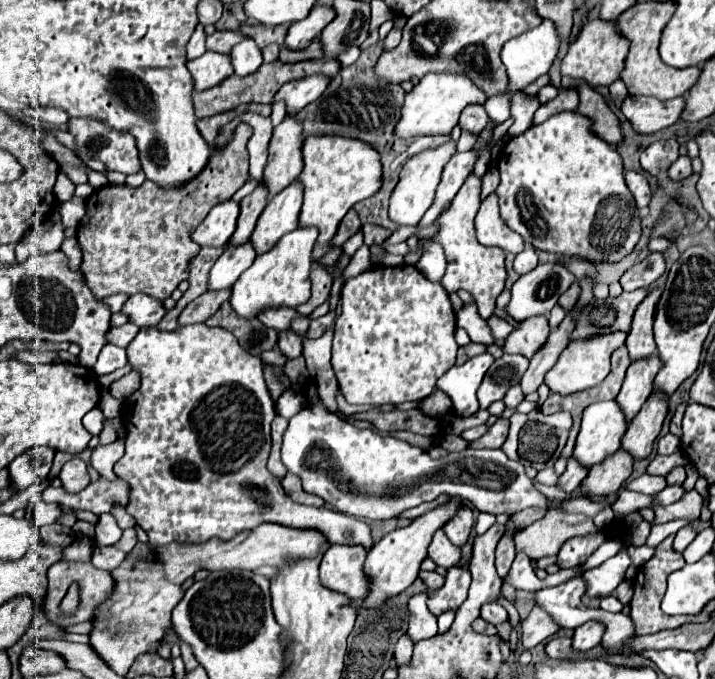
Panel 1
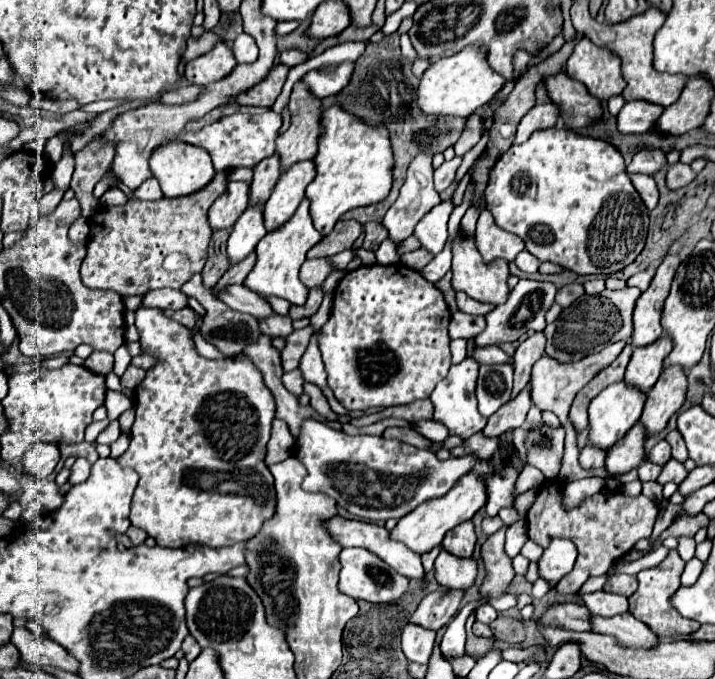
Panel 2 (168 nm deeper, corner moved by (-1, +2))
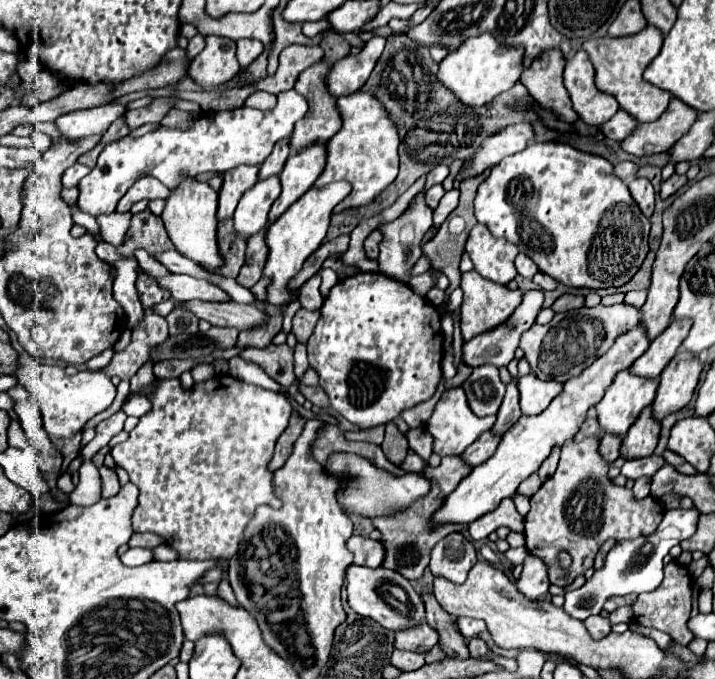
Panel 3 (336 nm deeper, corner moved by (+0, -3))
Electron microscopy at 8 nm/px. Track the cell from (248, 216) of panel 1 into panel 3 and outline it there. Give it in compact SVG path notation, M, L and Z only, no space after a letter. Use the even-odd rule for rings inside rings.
M282 139L282 143L276 143L274 145L274 151L268 155L268 159L260 165L260 171L258 171L258 177L260 179L268 179L268 177L274 177L282 171L286 159L290 155L290 149L288 149L288 139Z

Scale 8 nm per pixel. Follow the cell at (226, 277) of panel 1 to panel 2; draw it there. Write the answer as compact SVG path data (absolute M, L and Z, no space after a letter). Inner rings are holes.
M249 204L231 228L231 236L227 242L227 254L231 262L235 264L251 254L265 234L267 230L263 224L263 204Z

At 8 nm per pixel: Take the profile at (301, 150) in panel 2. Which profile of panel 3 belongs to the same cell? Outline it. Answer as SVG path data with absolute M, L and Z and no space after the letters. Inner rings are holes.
M320 61L312 67L308 67L306 71L300 73L294 89L308 101L308 113L294 125L294 133L290 137L290 151L292 153L300 153L302 149L314 145L314 143L326 143L334 133L338 133L342 121L340 121L340 115L338 115L338 109L336 109L336 99L326 91L326 83L324 83L324 77L326 77L326 71L330 69L328 63Z

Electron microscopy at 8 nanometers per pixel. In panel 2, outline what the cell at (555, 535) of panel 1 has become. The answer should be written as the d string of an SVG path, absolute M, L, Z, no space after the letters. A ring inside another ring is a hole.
M559 478L545 480L541 484L541 488L537 490L537 498L527 512L527 530L529 538L541 548L547 548L549 542L557 536L569 538L577 546L579 558L575 568L567 576L563 576L555 586L561 594L575 594L587 578L605 574L623 554L627 554L635 546L637 540L651 536L659 506L643 494L631 498L623 492L601 492L585 498L577 508L565 510L561 486L563 484Z

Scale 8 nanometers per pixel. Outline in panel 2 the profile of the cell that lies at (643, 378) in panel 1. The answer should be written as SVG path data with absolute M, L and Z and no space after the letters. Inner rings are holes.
M663 334L653 344L635 348L631 362L627 366L627 372L625 372L625 382L647 392L657 382L657 378L663 370L663 360L671 352L671 346L673 346L671 338L667 338L667 334Z

